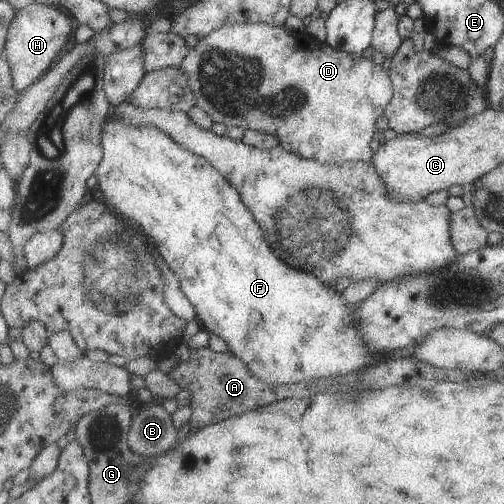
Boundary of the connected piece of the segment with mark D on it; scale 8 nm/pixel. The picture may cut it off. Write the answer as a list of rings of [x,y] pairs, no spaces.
[[[267,23],[226,24],[209,36],[200,39],[197,45],[191,48],[191,52],[180,66],[185,74],[188,74],[192,91],[197,95],[197,107],[211,113],[214,122],[220,122],[226,127],[240,126],[241,128],[271,133],[277,136],[280,144],[288,151],[300,154],[305,158],[315,159],[322,163],[343,164],[349,161],[371,161],[375,154],[371,150],[373,134],[375,134],[375,122],[385,114],[386,108],[391,104],[395,95],[395,88],[390,76],[390,71],[385,70],[381,64],[375,64],[373,60],[365,58],[362,54],[353,55],[333,48],[332,44],[315,39],[309,32],[289,31],[289,28],[273,26]]]

